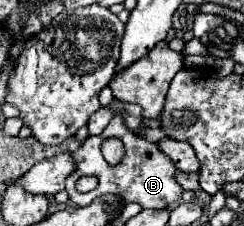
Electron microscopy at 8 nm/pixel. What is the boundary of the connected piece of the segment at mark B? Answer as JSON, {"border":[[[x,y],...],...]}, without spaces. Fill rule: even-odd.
{"border":[[[116,114],[110,124],[106,126],[106,130],[100,134],[100,136],[90,136],[82,142],[80,150],[72,152],[72,158],[74,158],[74,172],[66,178],[66,192],[70,196],[70,200],[76,204],[76,206],[90,206],[96,198],[100,196],[106,196],[106,194],[112,194],[116,198],[120,198],[120,204],[126,206],[126,204],[140,204],[142,208],[154,208],[154,210],[162,210],[162,208],[172,208],[170,204],[174,202],[180,202],[182,200],[182,186],[176,182],[176,168],[174,168],[174,162],[170,162],[170,158],[166,158],[162,154],[162,150],[154,144],[154,142],[148,142],[144,140],[142,136],[134,134],[128,130],[128,126],[124,124],[124,116],[122,114]],[[108,136],[116,136],[124,142],[126,146],[126,154],[122,158],[120,164],[116,166],[110,166],[102,154],[100,154],[100,142]],[[88,174],[94,174],[98,178],[98,188],[94,188],[92,192],[86,192],[86,194],[80,194],[74,184],[80,176],[88,176]]]}

